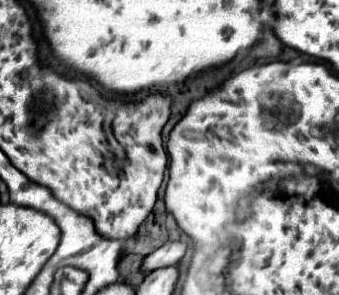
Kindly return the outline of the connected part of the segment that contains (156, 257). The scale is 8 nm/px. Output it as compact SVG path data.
M167 242L165 246L157 248L149 256L145 256L145 260L141 264L141 270L145 274L151 274L155 268L175 266L183 258L183 254L185 254L185 244L183 242Z

